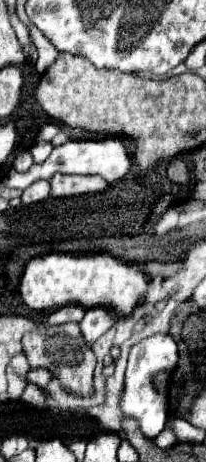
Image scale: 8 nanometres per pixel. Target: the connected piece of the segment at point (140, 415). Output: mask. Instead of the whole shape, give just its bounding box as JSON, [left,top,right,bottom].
[119,335,179,439]

